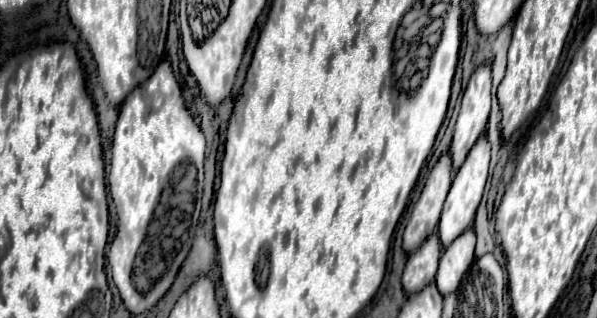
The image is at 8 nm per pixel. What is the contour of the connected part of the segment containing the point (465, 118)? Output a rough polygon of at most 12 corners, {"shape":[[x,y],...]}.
{"shape":[[477,67],[463,93],[451,143],[459,171],[485,133],[492,70]]}

